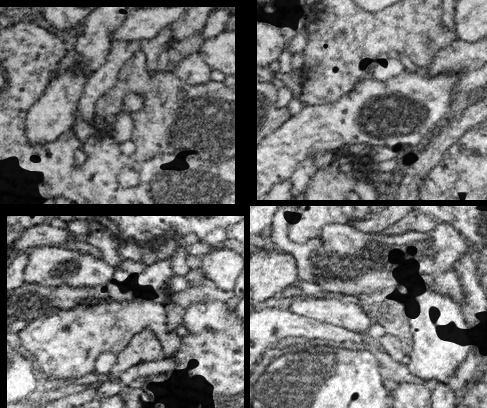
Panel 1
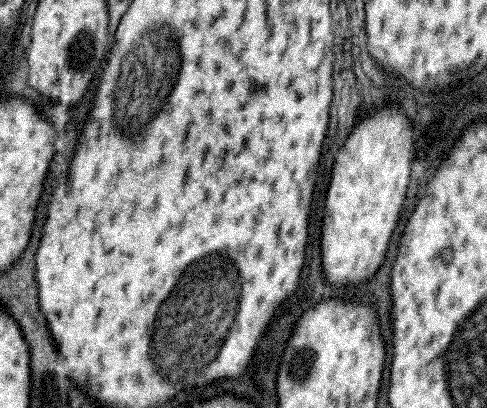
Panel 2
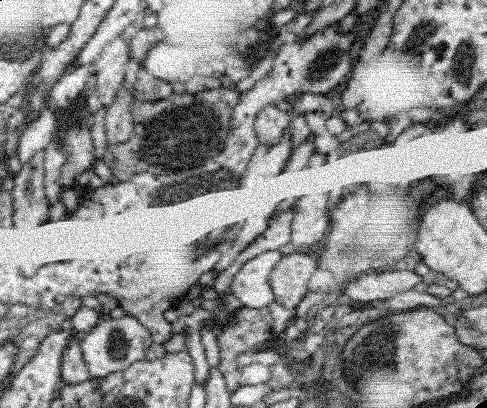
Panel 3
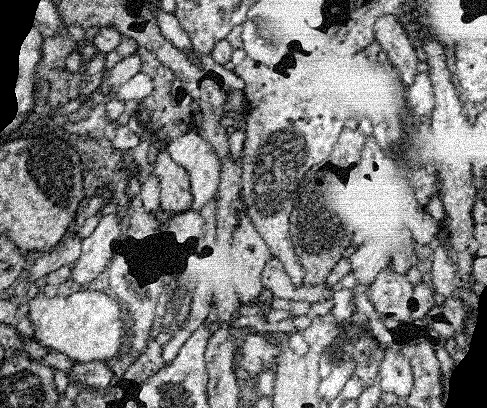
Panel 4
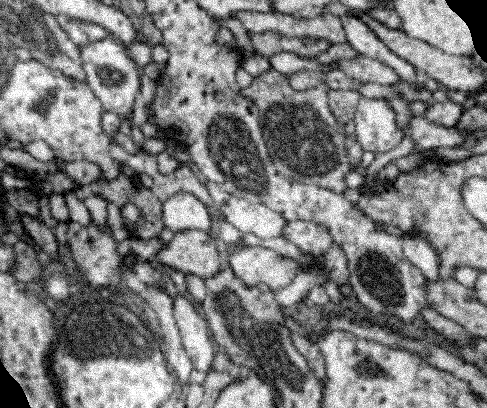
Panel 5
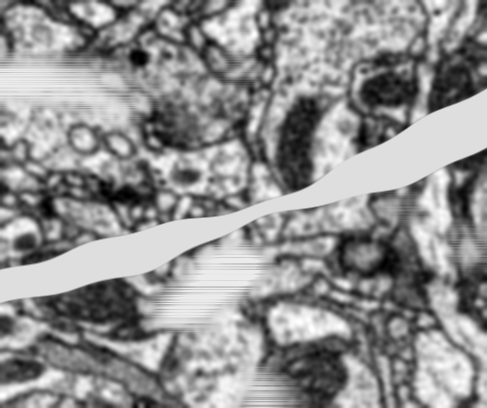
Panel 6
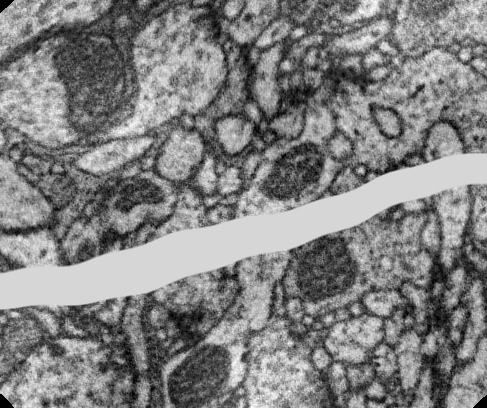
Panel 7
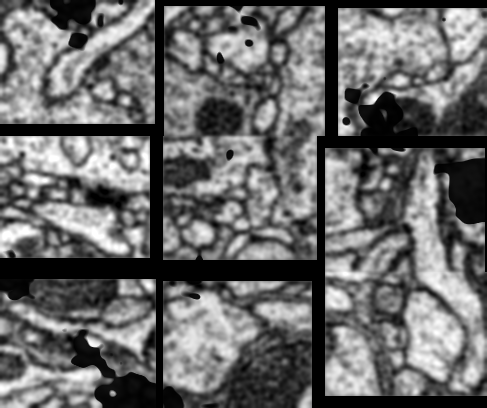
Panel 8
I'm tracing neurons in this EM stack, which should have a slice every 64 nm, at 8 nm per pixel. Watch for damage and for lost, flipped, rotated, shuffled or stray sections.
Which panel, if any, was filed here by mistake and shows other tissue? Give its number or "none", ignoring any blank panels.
2

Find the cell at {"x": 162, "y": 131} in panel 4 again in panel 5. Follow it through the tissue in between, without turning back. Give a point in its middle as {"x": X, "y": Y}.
{"x": 121, "y": 191}

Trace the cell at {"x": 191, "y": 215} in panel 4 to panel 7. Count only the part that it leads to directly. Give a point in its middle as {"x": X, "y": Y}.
{"x": 199, "y": 294}

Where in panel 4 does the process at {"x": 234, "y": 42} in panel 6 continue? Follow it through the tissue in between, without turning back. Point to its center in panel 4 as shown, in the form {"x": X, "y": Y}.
{"x": 367, "y": 260}

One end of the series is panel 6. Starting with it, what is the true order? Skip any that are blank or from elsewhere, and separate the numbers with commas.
6, 8, 7, 1, 5, 3, 4

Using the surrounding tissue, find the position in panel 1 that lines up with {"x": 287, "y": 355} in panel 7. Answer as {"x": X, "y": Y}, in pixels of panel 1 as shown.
{"x": 318, "y": 67}

